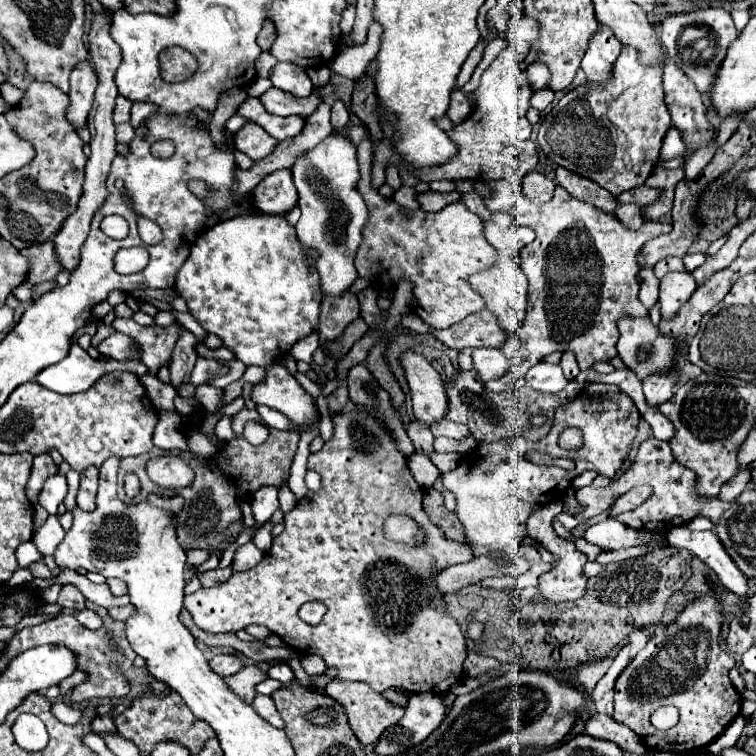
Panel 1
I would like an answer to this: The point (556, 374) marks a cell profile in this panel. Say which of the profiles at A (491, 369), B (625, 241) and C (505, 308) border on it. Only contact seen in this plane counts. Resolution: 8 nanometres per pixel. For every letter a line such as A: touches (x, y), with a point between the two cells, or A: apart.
A: apart
B: touches (525, 374)
C: apart

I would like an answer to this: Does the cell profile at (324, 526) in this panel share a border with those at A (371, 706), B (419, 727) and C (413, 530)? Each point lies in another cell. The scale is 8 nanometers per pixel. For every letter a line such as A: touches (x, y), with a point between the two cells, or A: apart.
A: touches (359, 681)
B: touches (428, 691)
C: touches (403, 542)

